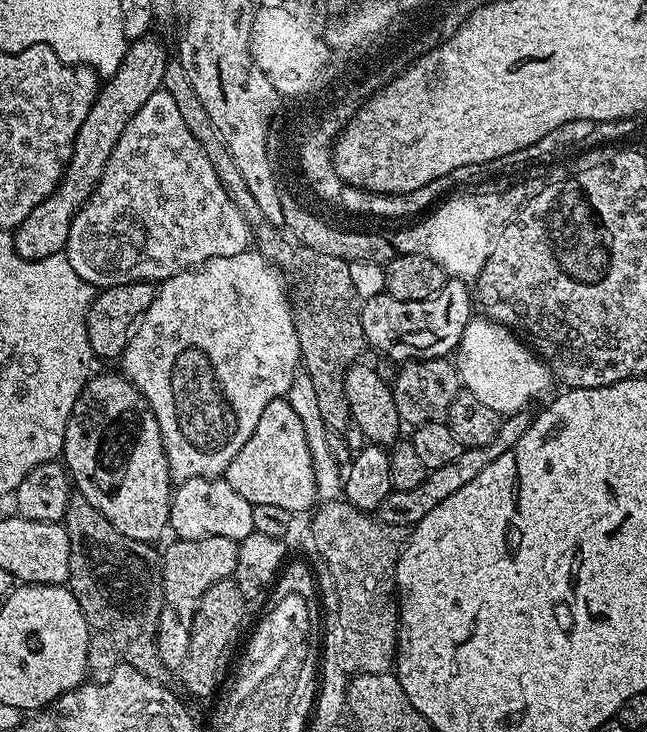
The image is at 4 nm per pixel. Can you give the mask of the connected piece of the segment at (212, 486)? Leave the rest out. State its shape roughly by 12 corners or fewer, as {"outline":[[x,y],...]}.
{"outline":[[223,478],[179,481],[168,528],[242,541],[252,505]]}

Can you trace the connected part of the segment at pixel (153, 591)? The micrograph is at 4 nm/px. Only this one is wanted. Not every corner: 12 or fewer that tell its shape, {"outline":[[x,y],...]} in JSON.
{"outline":[[68,497],[66,586],[120,659],[165,675],[151,543]]}

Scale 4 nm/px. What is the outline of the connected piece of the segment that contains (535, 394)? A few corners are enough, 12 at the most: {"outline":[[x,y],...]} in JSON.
{"outline":[[480,314],[454,353],[463,391],[520,414],[554,385],[511,328]]}

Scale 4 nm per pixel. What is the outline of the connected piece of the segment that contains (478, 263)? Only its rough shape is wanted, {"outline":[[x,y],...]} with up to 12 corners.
{"outline":[[460,190],[391,233],[393,250],[475,281],[512,196]]}

